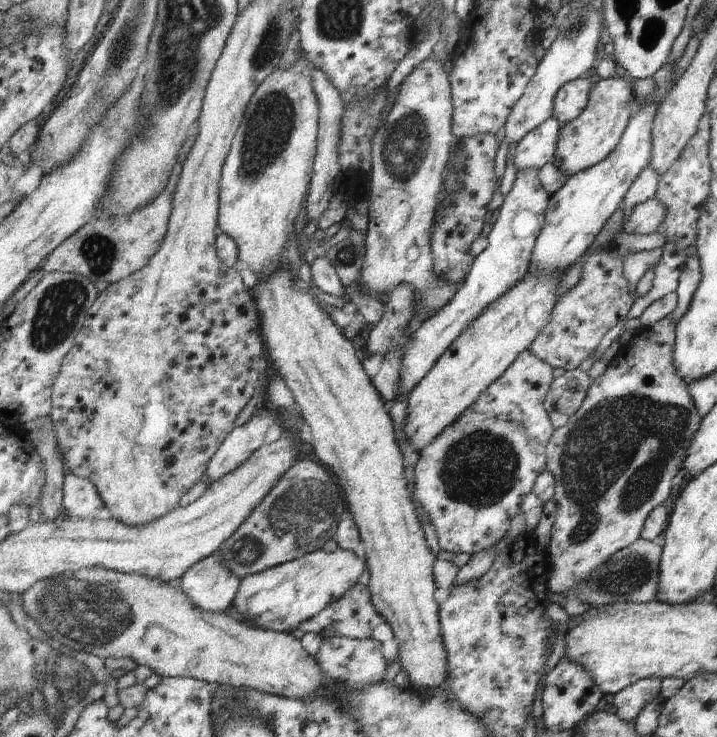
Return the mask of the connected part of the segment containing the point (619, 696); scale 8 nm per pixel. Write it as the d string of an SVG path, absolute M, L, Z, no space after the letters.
M657 678L640 679L629 687L624 687L613 698L616 716L623 721L634 720L639 710L659 692L660 680Z

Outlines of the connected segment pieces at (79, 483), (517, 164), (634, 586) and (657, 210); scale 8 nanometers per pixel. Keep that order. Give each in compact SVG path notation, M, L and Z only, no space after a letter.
M70 474L64 481L64 508L73 519L96 519L106 505L88 479Z
M549 118L540 128L525 136L516 146L512 163L516 172L530 169L540 171L547 164L556 161L561 125L555 118Z
M638 539L629 547L620 549L601 564L591 579L580 585L576 594L581 603L591 608L614 603L649 603L657 600L658 565L662 548L653 541Z
M653 198L633 208L633 212L624 221L622 232L625 235L653 234L657 231L662 219L663 206Z

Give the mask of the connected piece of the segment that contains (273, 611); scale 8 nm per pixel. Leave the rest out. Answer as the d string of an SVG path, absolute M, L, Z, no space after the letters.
M340 547L332 553L319 550L246 577L240 583L233 607L254 627L261 629L263 626L266 631L288 633L343 598L359 584L365 570L368 570L368 563L361 554Z

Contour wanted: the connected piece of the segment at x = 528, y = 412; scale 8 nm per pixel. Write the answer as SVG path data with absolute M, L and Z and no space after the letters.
M528 349L500 380L481 394L476 404L420 452L413 500L426 511L443 551L473 556L492 550L505 540L511 520L521 511L524 499L534 492L538 477L548 472L547 448L557 429L544 405L554 380L553 366Z

